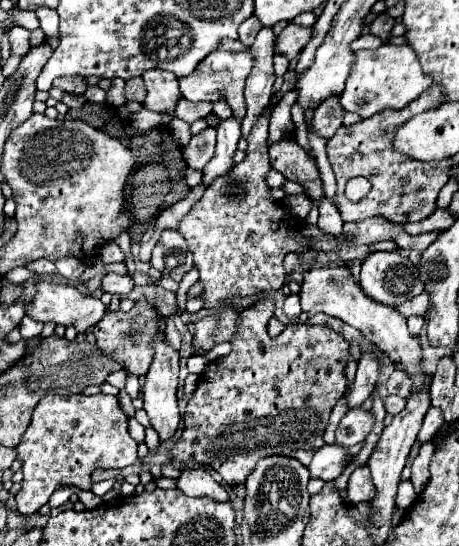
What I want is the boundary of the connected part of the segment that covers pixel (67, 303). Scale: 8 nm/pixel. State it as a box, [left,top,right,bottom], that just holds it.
[25,276,107,332]

